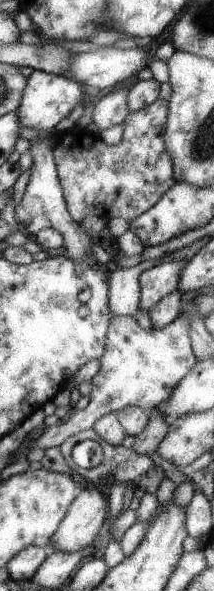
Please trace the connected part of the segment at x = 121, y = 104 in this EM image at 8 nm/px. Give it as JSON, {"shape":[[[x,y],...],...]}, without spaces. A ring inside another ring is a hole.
{"shape":[[[127,88],[113,89],[95,104],[92,121],[99,129],[109,129],[124,121],[130,112],[127,107],[127,93]]]}

